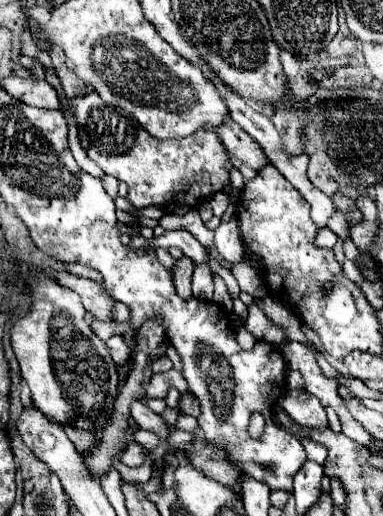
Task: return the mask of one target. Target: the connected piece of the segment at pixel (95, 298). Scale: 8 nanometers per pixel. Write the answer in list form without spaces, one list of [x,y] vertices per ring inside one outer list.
[[[58,271],[56,279],[60,279],[62,285],[72,287],[72,291],[76,291],[80,295],[82,305],[94,313],[94,319],[100,319],[100,321],[112,319],[112,299],[92,279],[76,277],[66,271]]]

